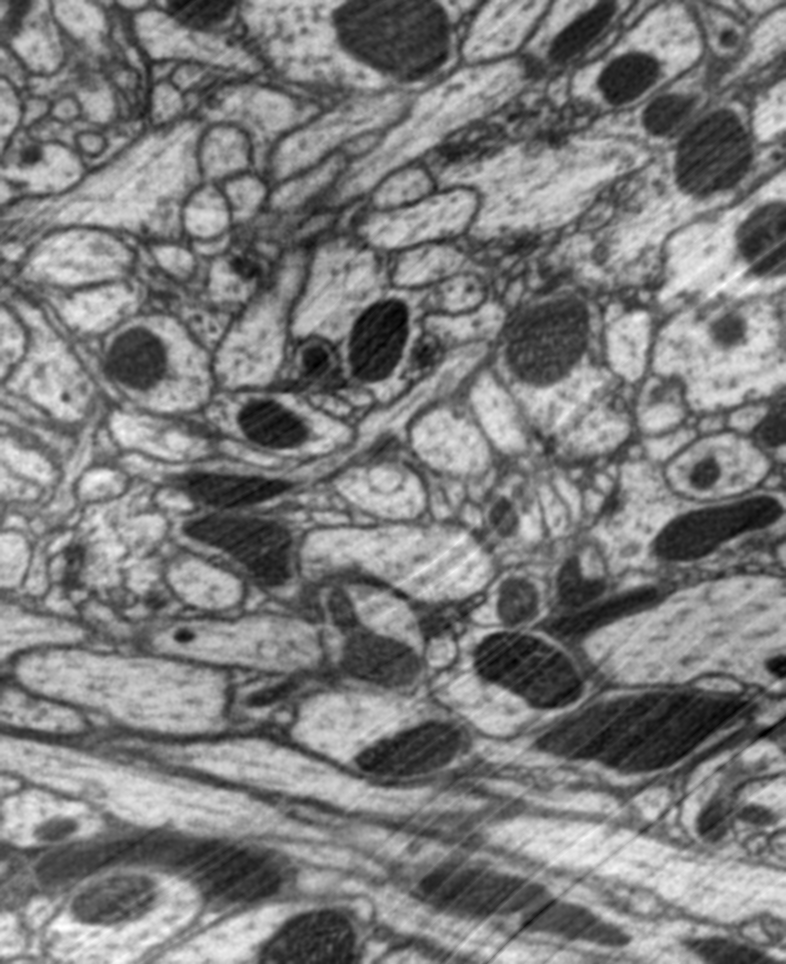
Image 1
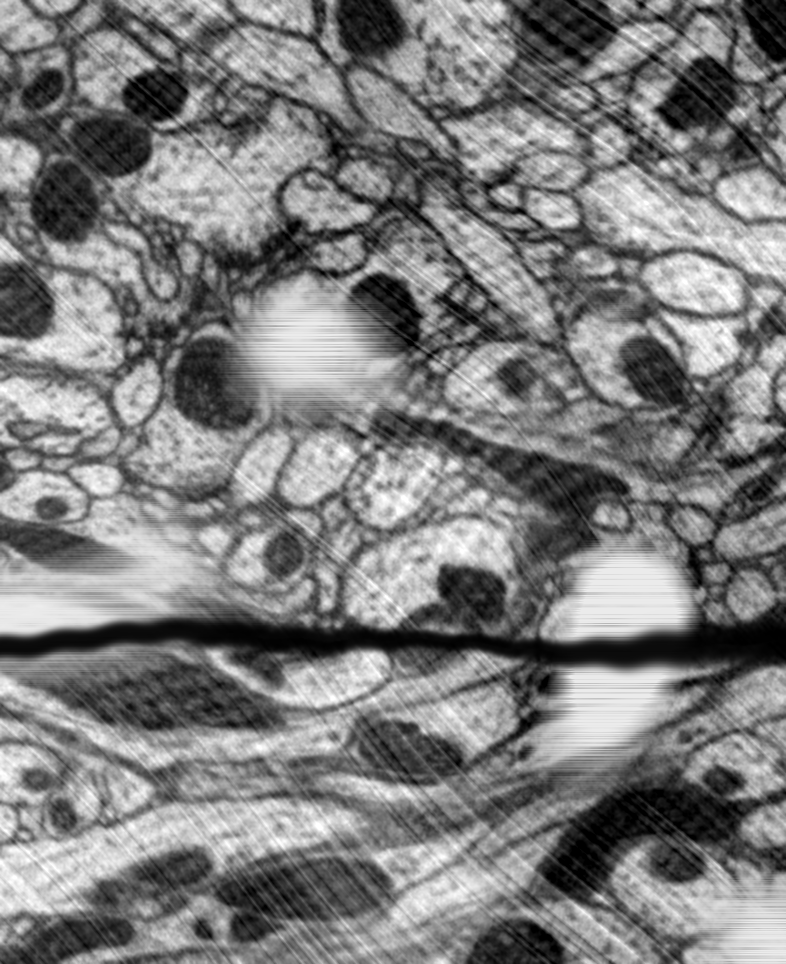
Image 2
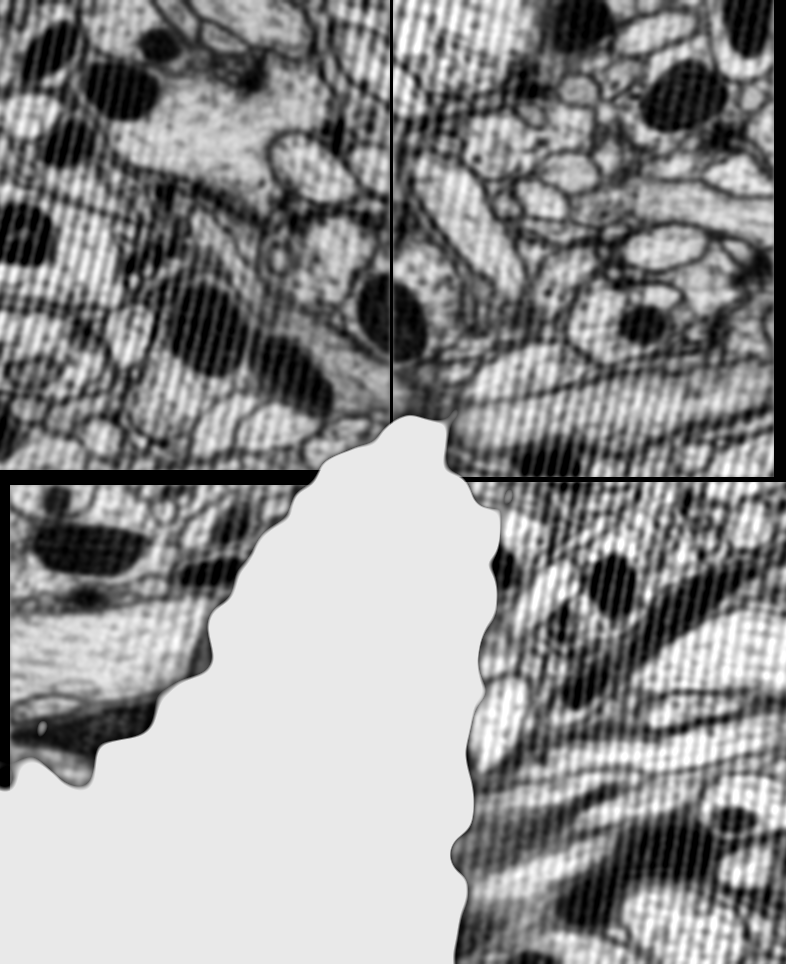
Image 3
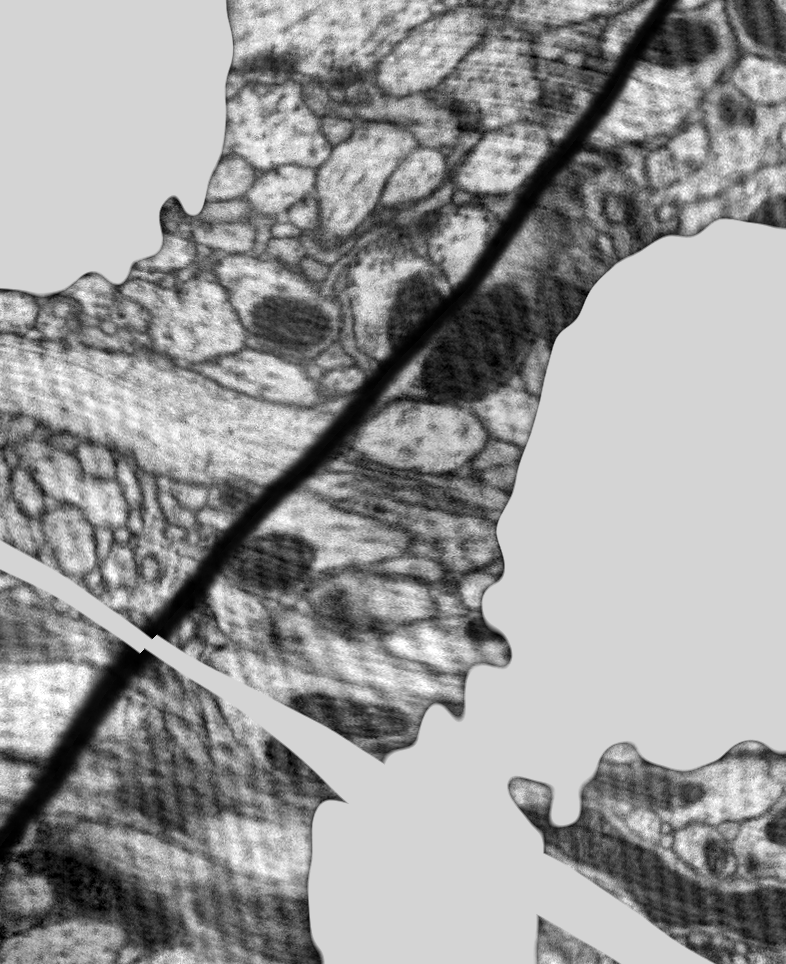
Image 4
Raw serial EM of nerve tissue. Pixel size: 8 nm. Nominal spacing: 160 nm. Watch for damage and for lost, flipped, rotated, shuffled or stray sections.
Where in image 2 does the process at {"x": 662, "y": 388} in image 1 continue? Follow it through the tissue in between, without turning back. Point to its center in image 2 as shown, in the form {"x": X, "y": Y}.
{"x": 102, "y": 446}

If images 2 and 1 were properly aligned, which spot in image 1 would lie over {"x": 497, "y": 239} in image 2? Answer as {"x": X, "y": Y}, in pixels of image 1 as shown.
{"x": 269, "y": 265}

